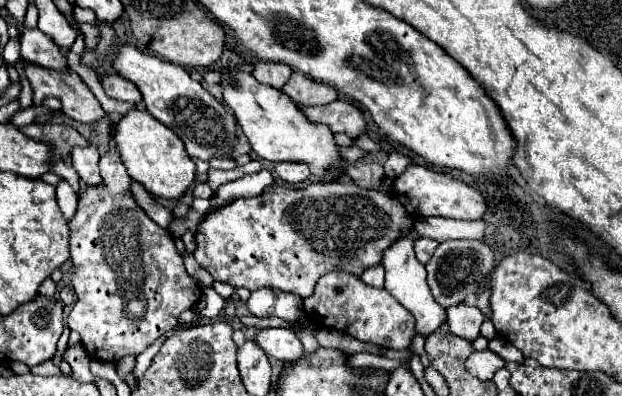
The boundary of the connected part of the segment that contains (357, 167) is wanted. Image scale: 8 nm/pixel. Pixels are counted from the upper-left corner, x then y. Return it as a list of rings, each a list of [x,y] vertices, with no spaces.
[[[368,161],[350,163],[350,165],[346,165],[344,173],[350,175],[350,179],[352,179],[356,185],[364,187],[364,189],[376,187],[376,185],[380,183],[380,179],[384,177],[382,165],[378,165],[378,163],[368,163]]]

